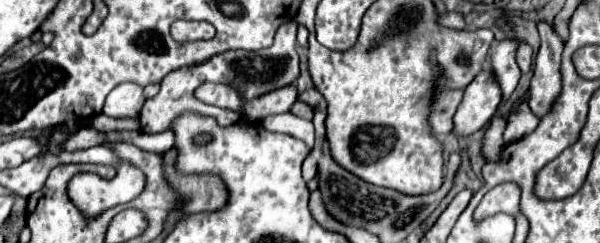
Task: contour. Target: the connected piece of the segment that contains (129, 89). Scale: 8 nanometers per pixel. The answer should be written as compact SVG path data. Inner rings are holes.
M121 83L107 95L102 112L115 118L137 117L145 101L141 86Z

